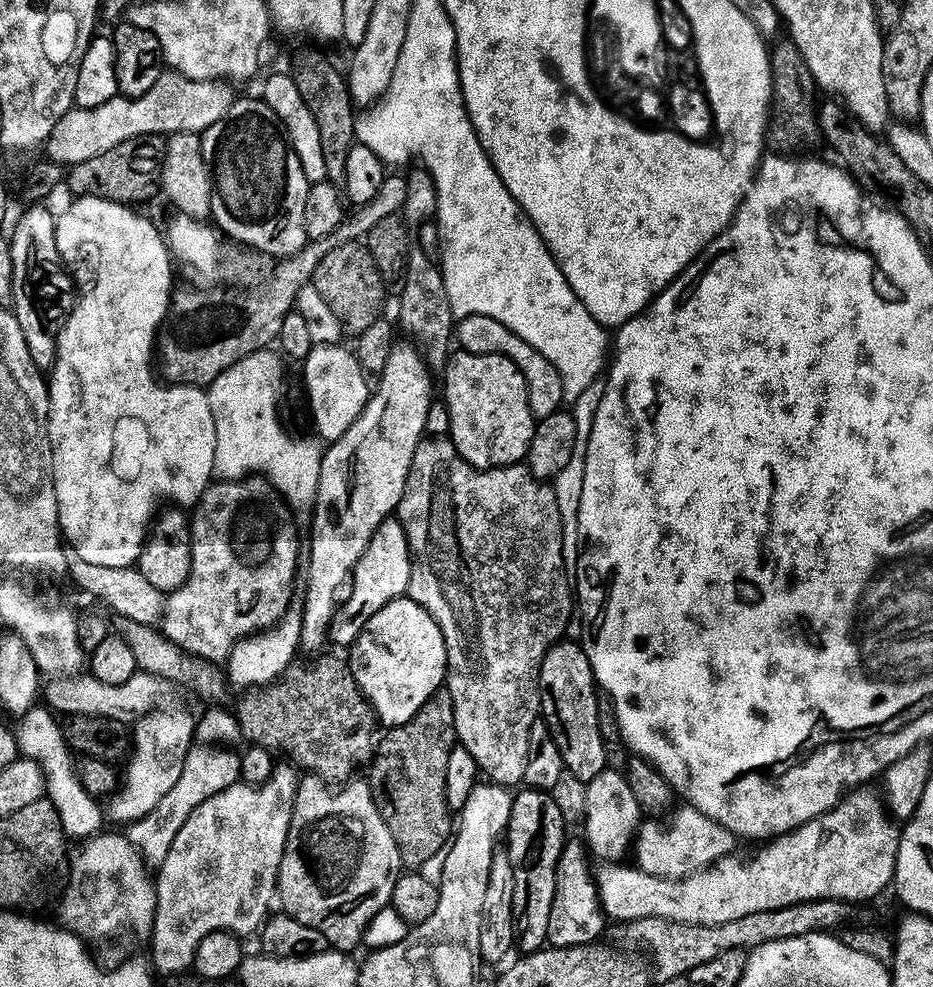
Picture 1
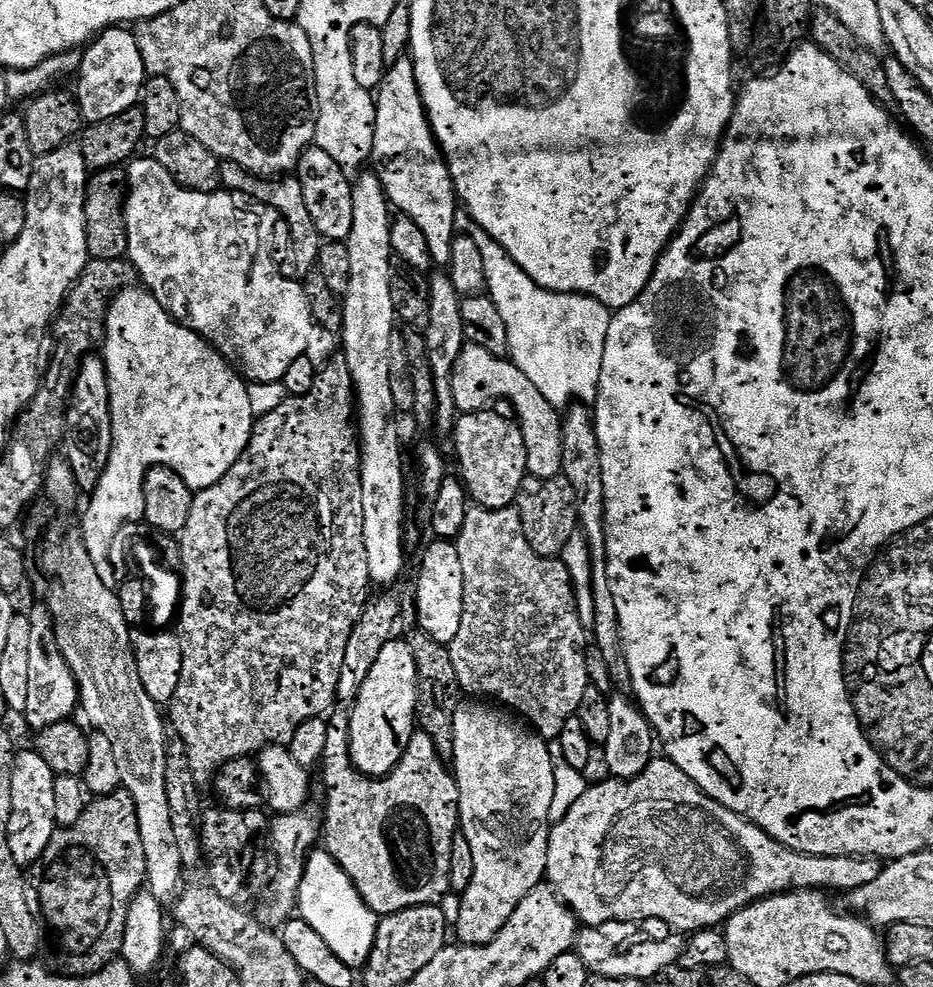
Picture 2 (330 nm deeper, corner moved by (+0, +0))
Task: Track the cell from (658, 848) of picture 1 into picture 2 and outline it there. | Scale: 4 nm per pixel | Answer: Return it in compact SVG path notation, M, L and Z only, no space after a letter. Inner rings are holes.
M654 758L646 766L646 770L642 774L638 774L635 778L630 781L627 780L617 780L615 778L609 778L605 780L602 784L593 784L588 786L585 792L572 806L569 808L569 812L565 814L562 819L551 825L550 831L548 833L548 857L546 858L546 880L550 885L552 892L556 894L566 905L567 909L576 917L577 921L581 925L587 926L589 928L598 928L603 924L614 922L617 920L620 923L630 923L632 921L643 921L650 922L650 920L661 920L664 924L669 924L669 929L675 930L680 934L695 934L701 930L712 930L717 926L723 925L727 921L729 916L734 915L738 910L742 910L747 906L747 904L752 904L755 900L764 900L768 896L778 896L782 892L790 892L793 890L829 890L828 888L833 888L836 892L841 892L841 894L847 894L858 890L858 886L870 886L870 882L874 882L874 878L878 878L882 864L881 861L877 860L874 856L807 856L801 852L794 852L782 846L776 840L772 840L768 837L767 832L763 832L762 829L757 828L755 824L748 823L747 820L742 820L740 817L735 816L733 812L725 812L724 807L721 804L715 804L714 801L704 794L701 788L695 784L687 776L684 771L680 769L679 766L673 764L671 760L667 758Z

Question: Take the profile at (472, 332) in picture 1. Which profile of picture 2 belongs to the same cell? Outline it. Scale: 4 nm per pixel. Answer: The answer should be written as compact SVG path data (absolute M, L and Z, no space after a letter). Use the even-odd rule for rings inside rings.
M468 344L462 350L452 371L452 397L461 413L479 412L491 400L509 400L516 411L515 419L526 448L527 475L539 480L552 480L562 472L562 416L554 405L546 402L522 370L511 359L490 354L482 346Z

